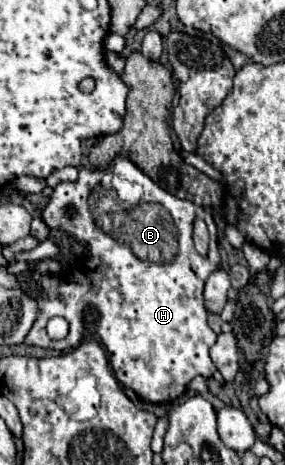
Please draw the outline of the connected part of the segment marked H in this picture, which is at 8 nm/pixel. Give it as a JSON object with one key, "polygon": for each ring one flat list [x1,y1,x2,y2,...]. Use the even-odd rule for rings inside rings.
{"polygon":[[116,156,108,168,80,168,76,182,60,182,54,188,42,218,50,228,62,228,72,238,86,242,90,246,90,260,86,262,84,270,64,272,60,280,48,274,30,272,40,280,46,296,38,298,40,316,24,342,42,348,70,350,76,348,86,334,94,334,104,346,116,378,144,400,164,404,178,398,196,376,210,378,216,370,208,356,208,350,216,342,216,332,206,322,206,306,202,298,204,278,220,264,220,254,216,248,216,223,208,209,188,200,180,200,166,190,144,192,144,202,158,202,172,214,178,230,178,252,172,262,138,260,138,256,130,252,130,246,106,234,94,222,88,210,88,196,92,188,96,184,110,186,112,176,136,182,140,186,146,184,148,178,128,156],[194,216,204,218,210,228,210,250,206,256,200,256,192,242],[52,316,64,316,68,320,70,332,64,340,48,338,46,322]]}

